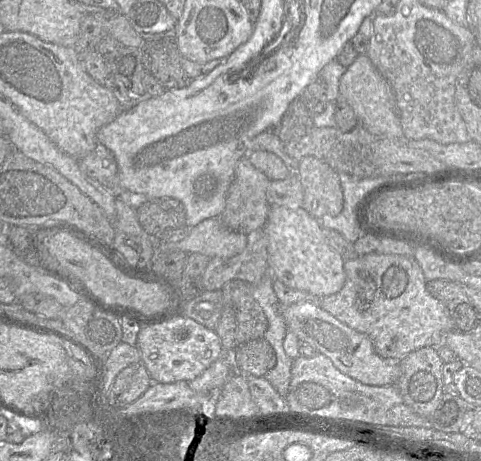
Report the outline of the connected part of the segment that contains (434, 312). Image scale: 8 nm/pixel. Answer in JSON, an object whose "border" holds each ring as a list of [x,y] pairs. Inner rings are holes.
{"border":[[[370,253],[345,260],[343,288],[320,299],[320,307],[350,328],[366,334],[376,353],[401,360],[423,347],[446,345],[449,319],[443,303],[427,290],[427,280],[413,256]]]}

